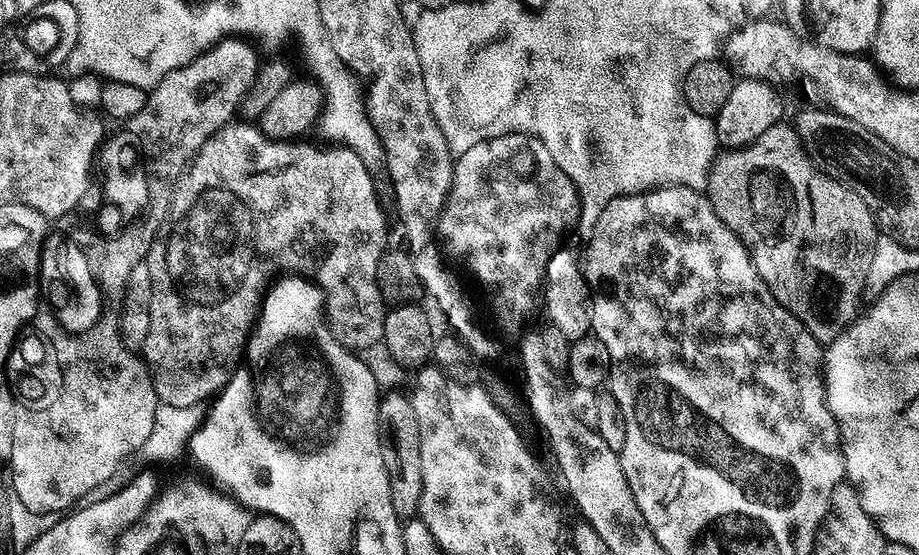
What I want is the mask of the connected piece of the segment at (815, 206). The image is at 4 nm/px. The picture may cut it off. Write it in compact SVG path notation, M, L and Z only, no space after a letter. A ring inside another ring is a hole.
M791 123L775 124L758 134L754 142L721 151L708 170L706 195L718 218L722 218L722 222L734 230L742 246L746 246L762 282L766 282L774 298L778 298L790 314L800 319L814 339L821 342L837 340L861 315L860 281L863 280L867 245L875 243L878 237L877 222L866 202L862 202L854 190L813 166Z

